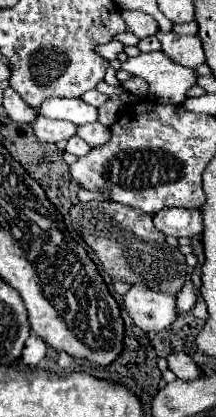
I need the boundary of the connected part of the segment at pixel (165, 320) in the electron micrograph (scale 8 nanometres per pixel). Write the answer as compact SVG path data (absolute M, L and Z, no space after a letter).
M134 285L124 295L124 305L134 325L142 331L162 331L176 319L176 297Z

